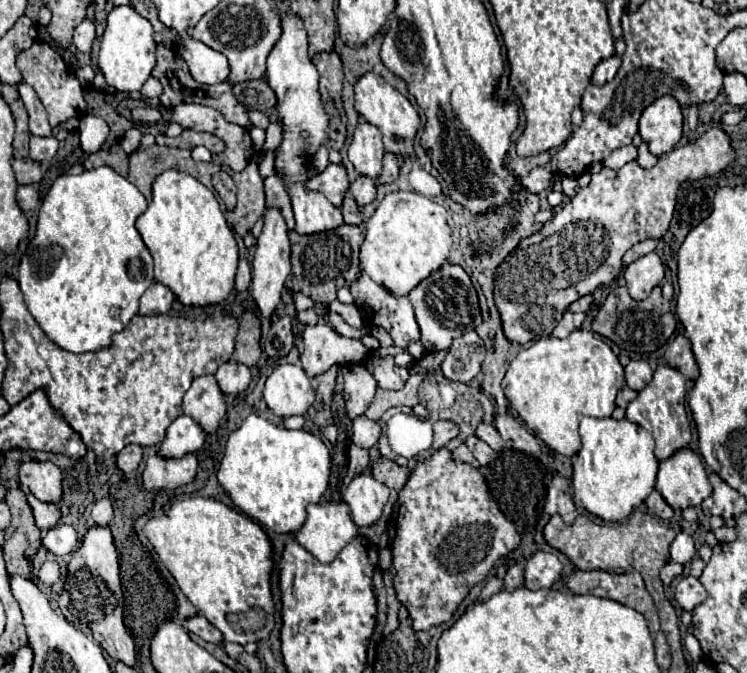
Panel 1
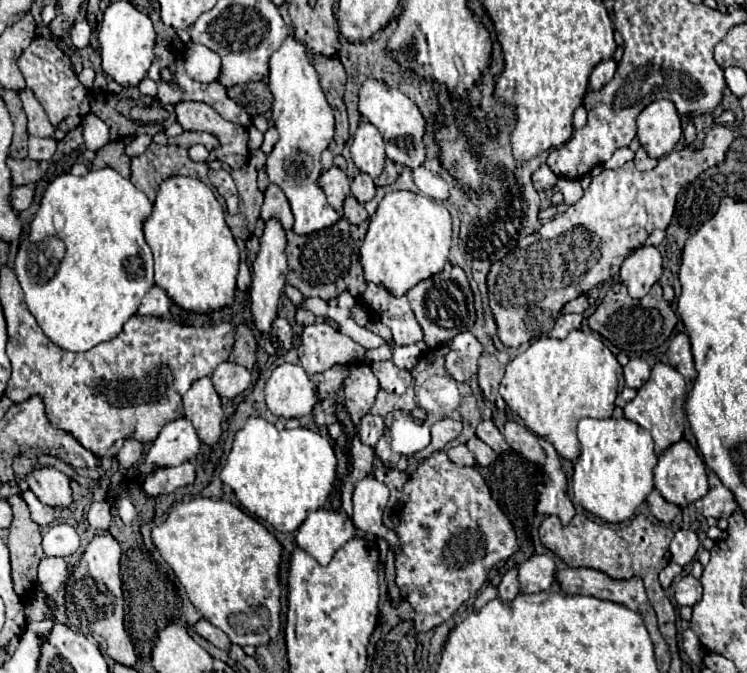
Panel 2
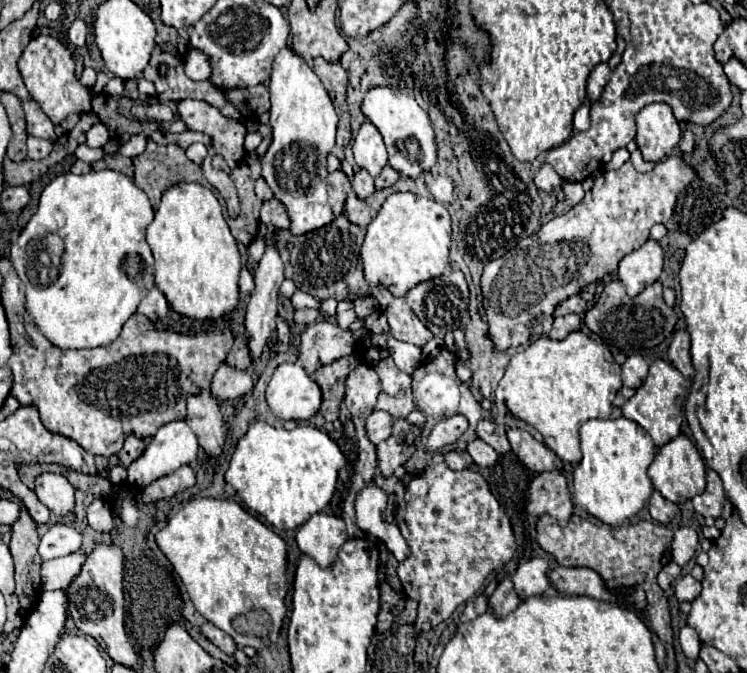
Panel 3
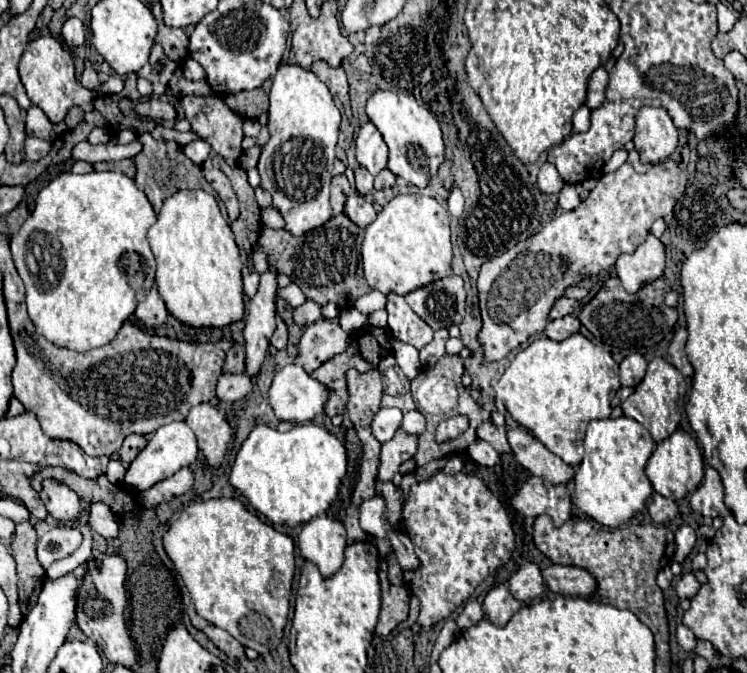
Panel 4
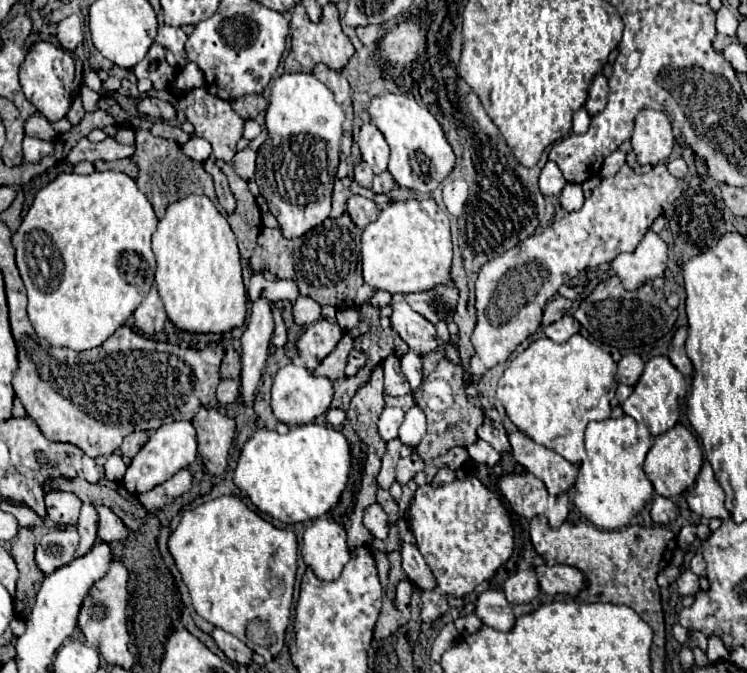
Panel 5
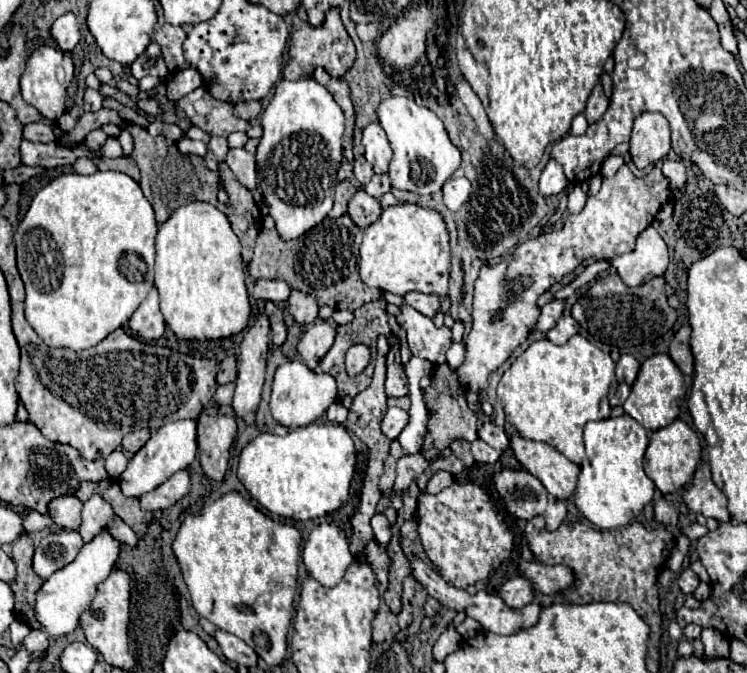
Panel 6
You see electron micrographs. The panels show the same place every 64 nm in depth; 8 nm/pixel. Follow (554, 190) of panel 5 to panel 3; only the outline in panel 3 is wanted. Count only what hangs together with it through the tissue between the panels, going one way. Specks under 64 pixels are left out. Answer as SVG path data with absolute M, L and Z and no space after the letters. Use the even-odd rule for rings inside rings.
M545 163L541 166L540 171L534 178L534 183L538 186L538 190L544 190L544 192L554 192L556 188L562 186L562 178L556 174L553 167Z

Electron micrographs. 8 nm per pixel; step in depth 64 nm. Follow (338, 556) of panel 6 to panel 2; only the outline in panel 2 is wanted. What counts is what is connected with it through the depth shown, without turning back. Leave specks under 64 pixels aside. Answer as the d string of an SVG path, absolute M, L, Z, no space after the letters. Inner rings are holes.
M314 510L298 528L296 544L320 564L328 564L336 550L356 536L358 530L344 512Z

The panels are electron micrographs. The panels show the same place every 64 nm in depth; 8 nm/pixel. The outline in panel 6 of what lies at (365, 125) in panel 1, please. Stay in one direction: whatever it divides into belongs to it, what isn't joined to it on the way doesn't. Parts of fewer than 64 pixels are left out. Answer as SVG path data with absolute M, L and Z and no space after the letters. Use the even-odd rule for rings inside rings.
M368 124L362 132L362 144L366 148L364 156L366 160L372 164L376 174L384 174L388 172L390 160L392 160L392 148L388 144L386 132L382 130L380 124Z

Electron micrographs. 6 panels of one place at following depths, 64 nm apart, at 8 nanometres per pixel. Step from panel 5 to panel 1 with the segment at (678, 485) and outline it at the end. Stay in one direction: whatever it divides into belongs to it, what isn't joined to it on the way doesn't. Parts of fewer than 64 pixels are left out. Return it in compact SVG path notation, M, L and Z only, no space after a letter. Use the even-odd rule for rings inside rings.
M682 448L680 452L674 452L668 460L660 462L656 490L674 510L698 506L704 498L712 494L706 468L700 456L694 454L690 448Z

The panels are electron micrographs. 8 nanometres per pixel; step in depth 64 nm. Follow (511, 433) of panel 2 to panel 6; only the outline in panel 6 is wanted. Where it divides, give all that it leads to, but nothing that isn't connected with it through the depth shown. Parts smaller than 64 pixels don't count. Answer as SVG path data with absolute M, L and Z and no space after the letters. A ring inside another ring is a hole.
M514 436L512 450L518 462L530 474L534 474L554 498L568 500L574 494L580 466L570 462L556 448L544 442L534 442L522 436Z

